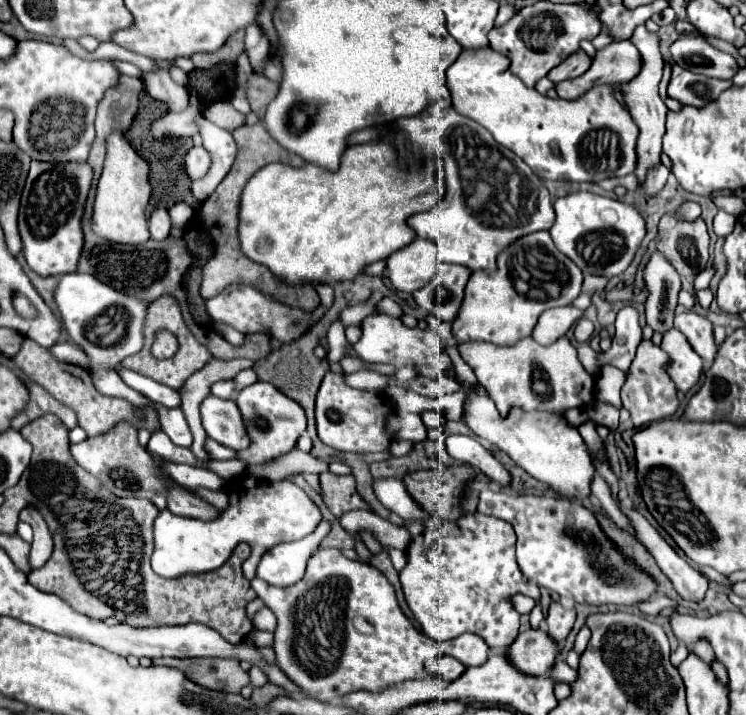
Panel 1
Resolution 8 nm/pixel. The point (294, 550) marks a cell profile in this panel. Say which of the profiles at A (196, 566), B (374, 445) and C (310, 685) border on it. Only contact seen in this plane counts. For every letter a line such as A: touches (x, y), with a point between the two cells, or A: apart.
A: touches (285, 542)
B: apart
C: touches (291, 584)

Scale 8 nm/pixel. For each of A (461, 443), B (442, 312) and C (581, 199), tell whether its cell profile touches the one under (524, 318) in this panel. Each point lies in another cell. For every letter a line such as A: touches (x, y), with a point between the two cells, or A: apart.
A: apart
B: touches (463, 297)
C: touches (564, 253)

